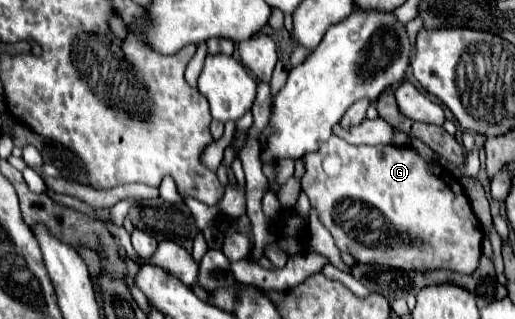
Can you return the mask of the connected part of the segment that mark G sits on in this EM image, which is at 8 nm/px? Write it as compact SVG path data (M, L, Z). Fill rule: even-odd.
M332 135L320 149L304 155L306 173L302 189L316 207L320 221L332 233L336 247L350 253L358 263L378 263L394 269L450 269L458 273L472 273L482 255L482 225L474 217L470 201L462 183L446 171L440 163L424 163L410 147L394 145L350 145ZM334 155L340 159L340 171L328 175L324 159Z

